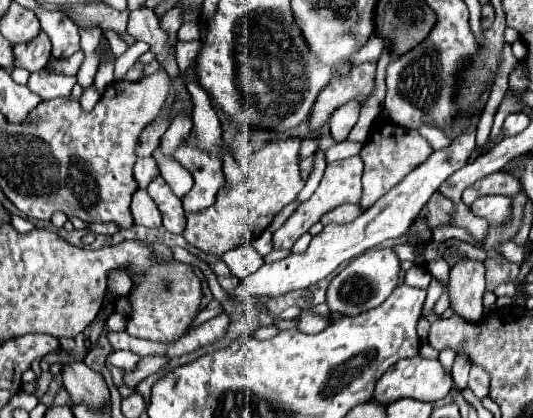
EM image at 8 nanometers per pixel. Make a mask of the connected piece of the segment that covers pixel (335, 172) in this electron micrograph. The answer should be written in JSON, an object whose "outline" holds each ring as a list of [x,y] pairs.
{"outline":[[[359,156],[329,162],[327,170],[325,170],[325,174],[321,178],[319,188],[315,190],[315,194],[307,202],[299,204],[299,208],[289,216],[289,220],[277,232],[273,232],[273,246],[277,250],[291,250],[291,246],[297,242],[297,238],[303,236],[305,232],[309,232],[309,228],[313,224],[317,224],[323,214],[335,210],[341,204],[359,204],[361,194],[363,194],[363,190],[361,190],[361,174],[363,174],[363,162],[361,162]]]}

